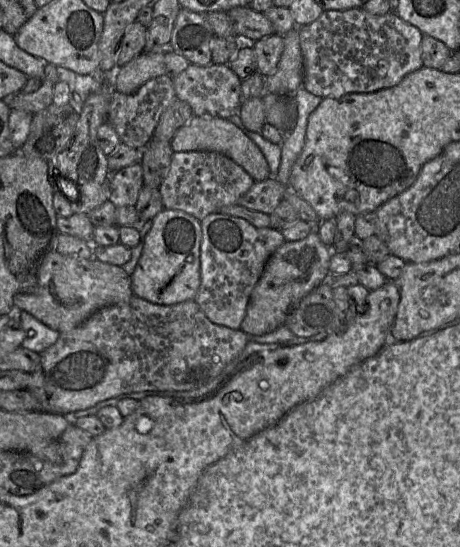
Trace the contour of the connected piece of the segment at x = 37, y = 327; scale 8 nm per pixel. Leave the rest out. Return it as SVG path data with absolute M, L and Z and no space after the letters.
M18 312L18 317L21 328L26 333L21 347L40 354L57 341L60 333L44 325L32 315Z

